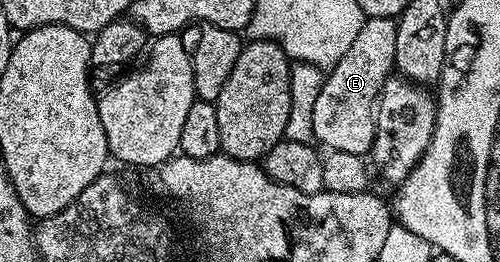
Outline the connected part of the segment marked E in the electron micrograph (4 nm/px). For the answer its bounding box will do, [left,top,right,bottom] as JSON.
[313,17,396,157]

